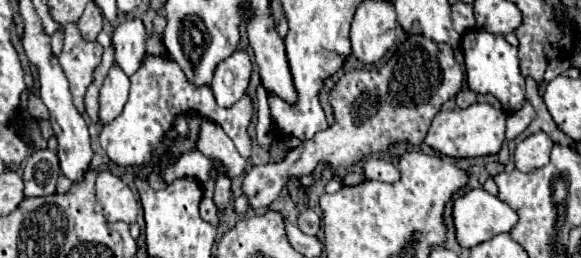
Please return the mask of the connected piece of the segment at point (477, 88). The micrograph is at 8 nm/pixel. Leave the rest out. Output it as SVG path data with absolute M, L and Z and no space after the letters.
M484 30L464 32L462 34L462 50L464 50L464 68L466 82L472 92L494 94L506 112L518 112L526 102L524 96L524 76L518 68L518 50L510 46L502 34L490 34Z

